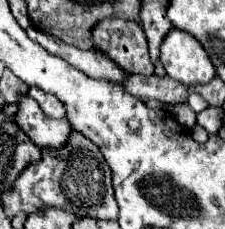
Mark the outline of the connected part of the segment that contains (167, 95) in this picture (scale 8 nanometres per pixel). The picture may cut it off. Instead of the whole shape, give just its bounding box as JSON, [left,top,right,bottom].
[123,75,187,105]

